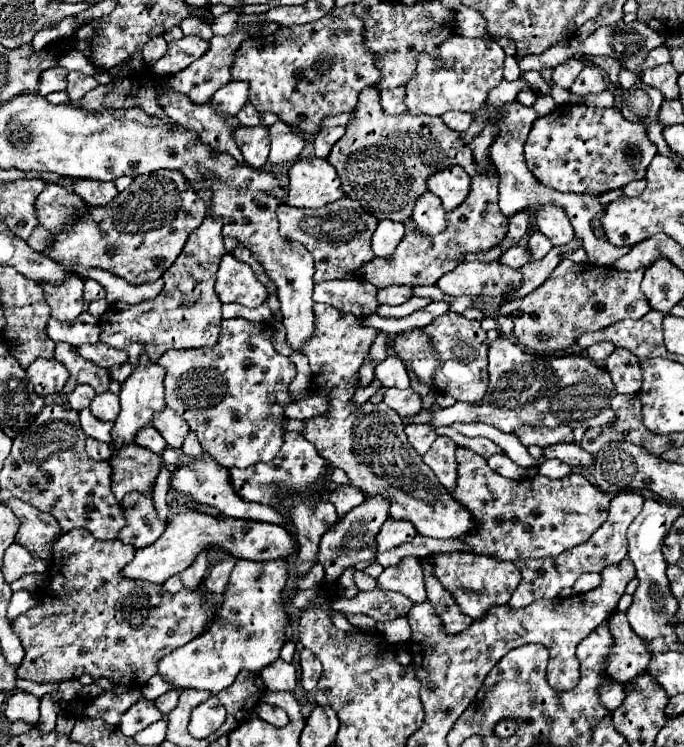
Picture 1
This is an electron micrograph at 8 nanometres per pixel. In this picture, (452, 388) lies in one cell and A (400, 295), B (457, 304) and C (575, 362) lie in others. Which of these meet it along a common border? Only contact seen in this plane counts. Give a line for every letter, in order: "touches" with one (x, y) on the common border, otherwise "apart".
A: apart
B: touches (455, 311)
C: touches (488, 381)

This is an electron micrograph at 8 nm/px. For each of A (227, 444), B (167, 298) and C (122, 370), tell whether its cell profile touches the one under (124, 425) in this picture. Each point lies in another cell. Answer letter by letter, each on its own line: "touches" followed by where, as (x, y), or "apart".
A: touches (163, 380)
B: touches (147, 355)
C: touches (129, 375)

